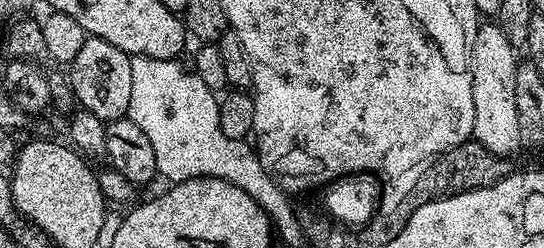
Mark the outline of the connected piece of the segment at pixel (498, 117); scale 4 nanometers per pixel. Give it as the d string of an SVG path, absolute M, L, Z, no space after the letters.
M488 20L477 25L476 42L472 46L472 87L474 88L474 128L472 138L481 142L491 154L501 156L515 155L516 149L521 149L520 133L518 132L518 104L516 103L516 67L518 65L517 51L506 40L502 28L495 21Z

